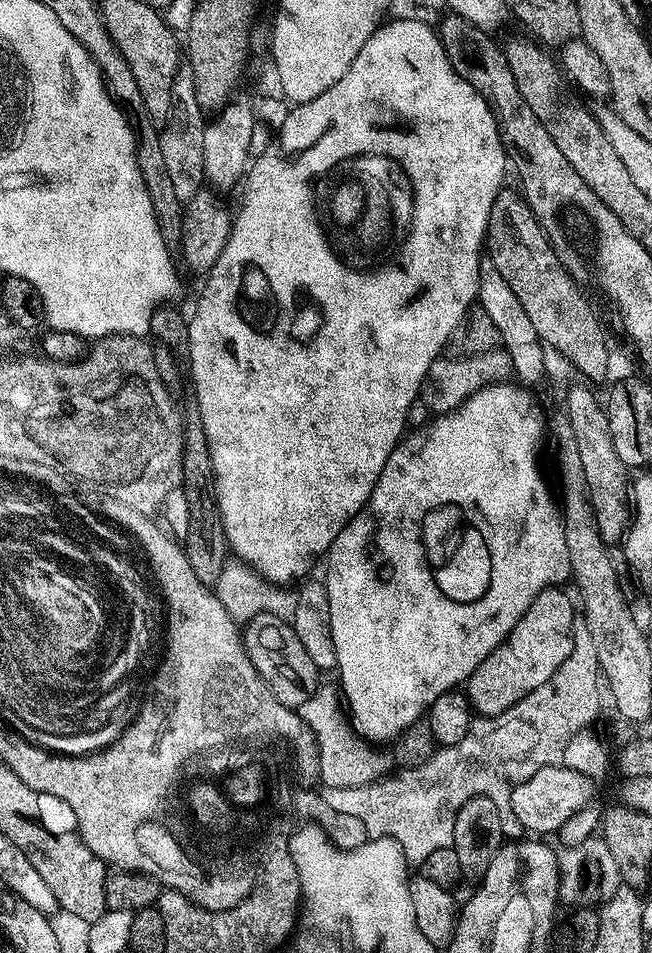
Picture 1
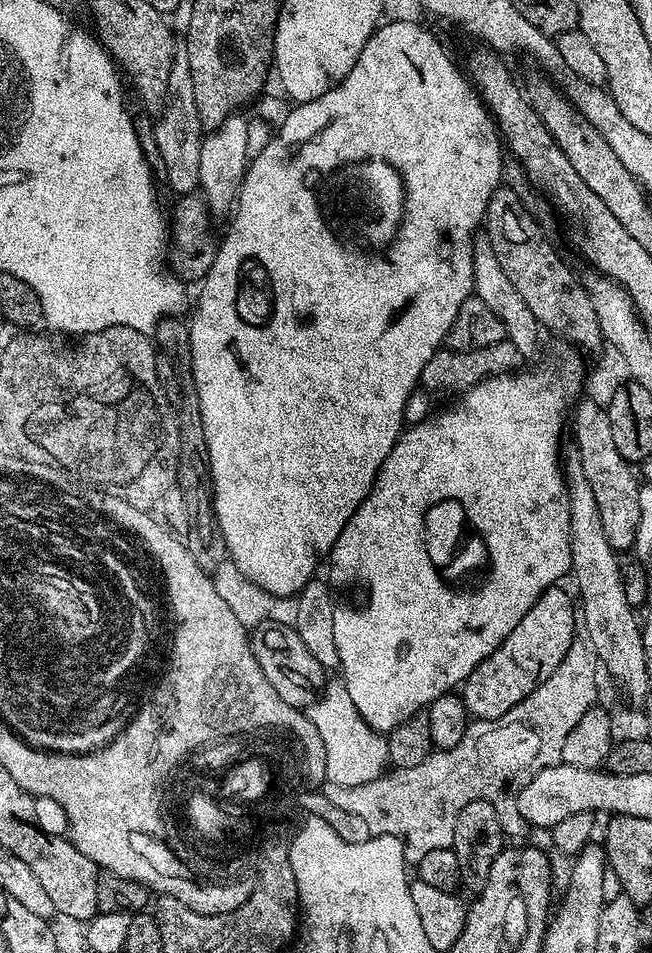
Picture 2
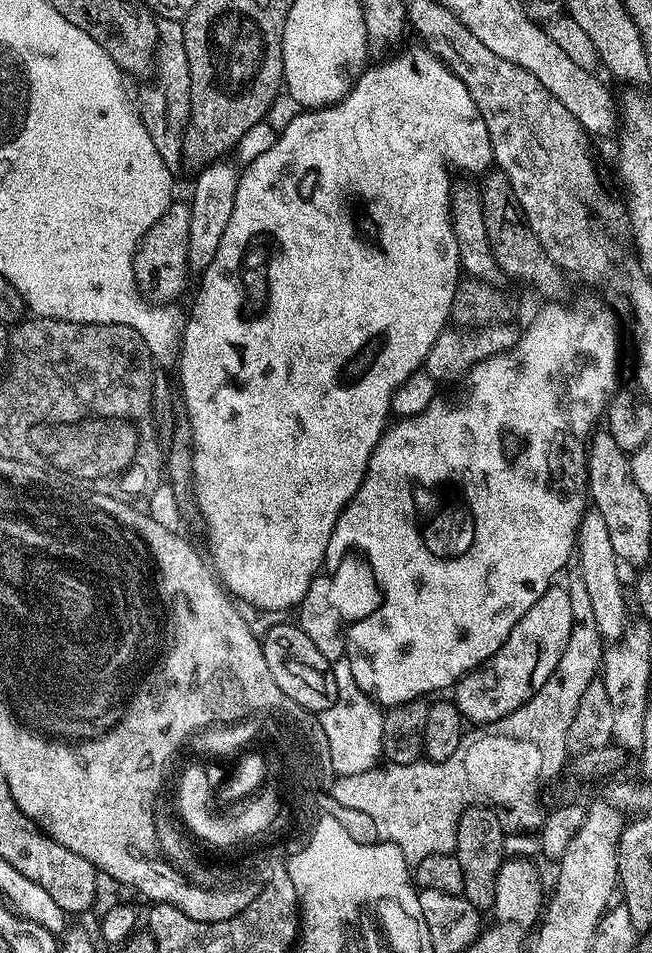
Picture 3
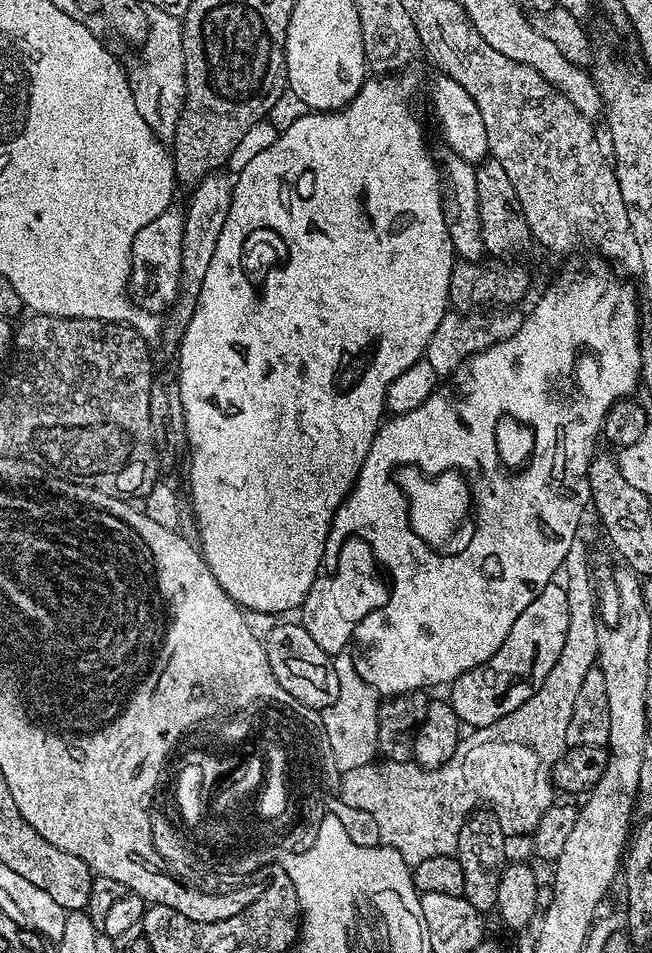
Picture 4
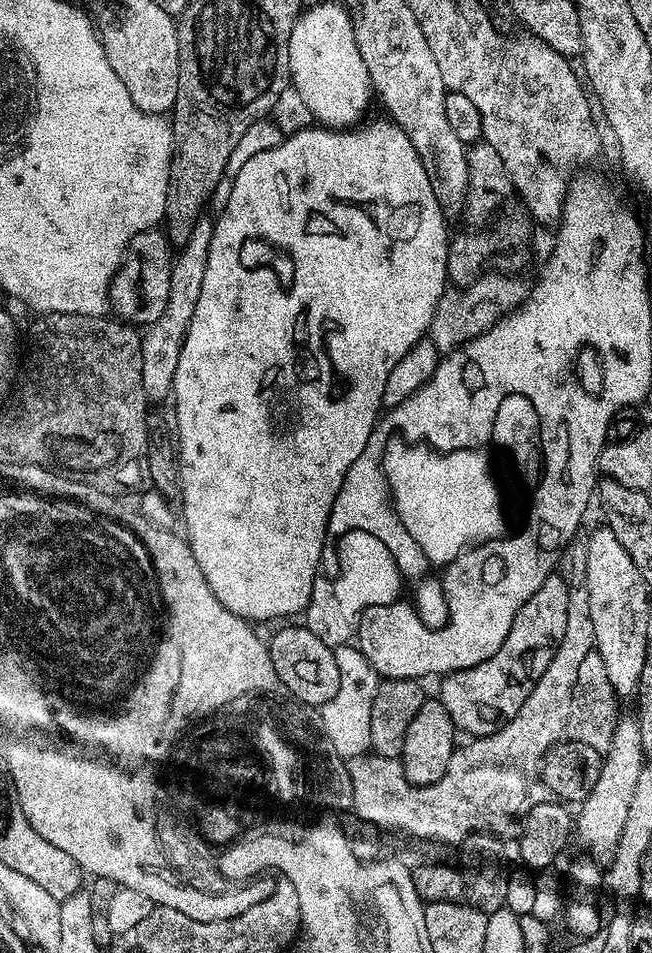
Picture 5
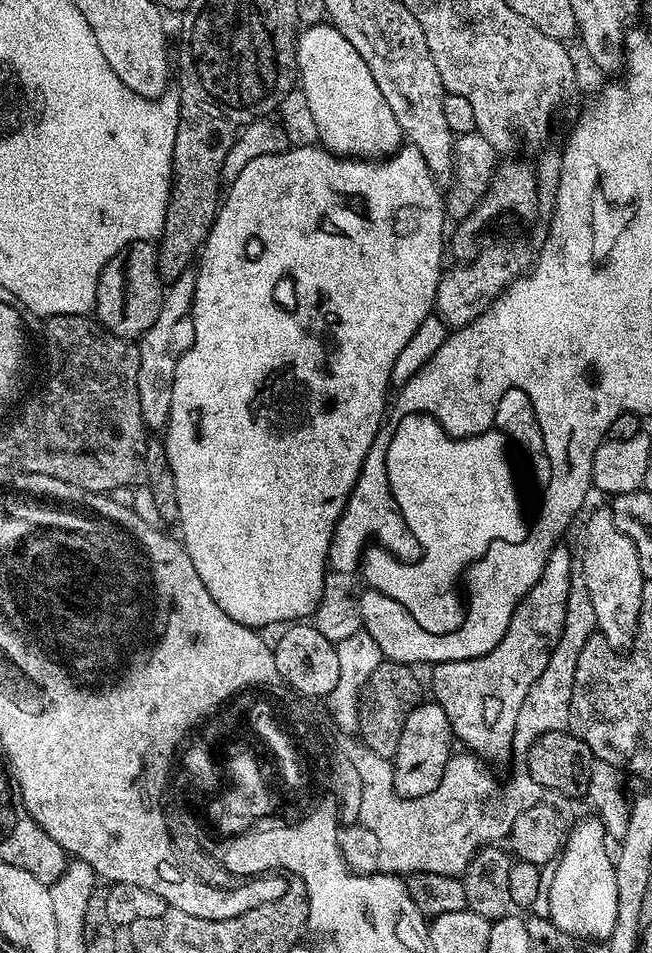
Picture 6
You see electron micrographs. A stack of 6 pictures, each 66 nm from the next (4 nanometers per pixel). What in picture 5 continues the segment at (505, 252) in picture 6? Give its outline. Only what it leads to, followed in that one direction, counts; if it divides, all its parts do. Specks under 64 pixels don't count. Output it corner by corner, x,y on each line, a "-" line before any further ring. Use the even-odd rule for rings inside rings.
493,270
479,276
468,288
452,286
445,290
442,298
438,298
434,318
428,327
428,336
436,349
442,354
453,352
475,336
481,336
488,328
493,328
509,312
519,308
528,299
530,291
529,281
524,281
524,278
520,274
505,274

